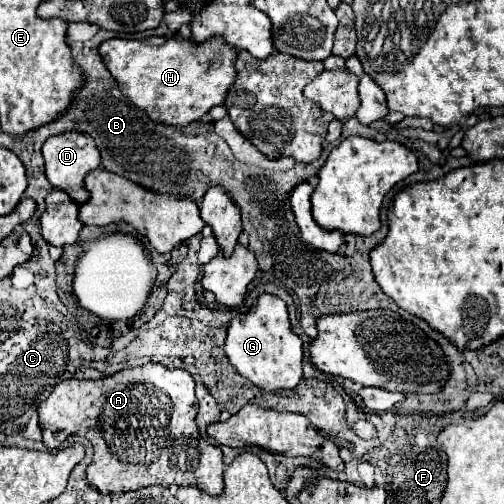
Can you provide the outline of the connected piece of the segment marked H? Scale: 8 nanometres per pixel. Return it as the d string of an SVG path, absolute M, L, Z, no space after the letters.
M148 37L148 39L108 39L100 45L100 55L112 77L118 81L120 91L140 109L144 109L154 121L166 125L188 125L198 121L204 113L208 113L216 105L224 105L226 93L234 83L236 71L236 47L224 43L224 39L216 37L204 43L192 43L182 37Z

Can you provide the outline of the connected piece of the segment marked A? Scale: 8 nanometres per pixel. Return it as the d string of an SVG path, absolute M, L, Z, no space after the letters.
M146 363L142 367L134 369L124 369L114 373L112 377L106 379L66 379L56 385L56 389L50 393L50 397L40 403L38 407L38 417L40 417L40 429L42 429L42 441L48 449L56 449L64 443L64 435L82 435L86 437L92 447L94 447L94 457L92 463L88 465L88 483L96 487L100 493L110 495L110 493L126 493L126 491L136 491L132 485L134 477L130 477L126 483L120 483L118 487L116 481L116 459L120 463L128 463L128 467L152 467L150 465L150 447L158 447L160 439L164 435L166 449L164 453L170 451L170 461L158 461L180 479L180 485L190 485L198 487L210 495L220 495L224 489L222 483L222 473L224 473L224 463L222 463L222 451L220 447L210 445L206 439L200 437L200 431L196 427L196 413L198 413L198 399L194 395L194 379L186 369L168 369L164 365L156 363Z

